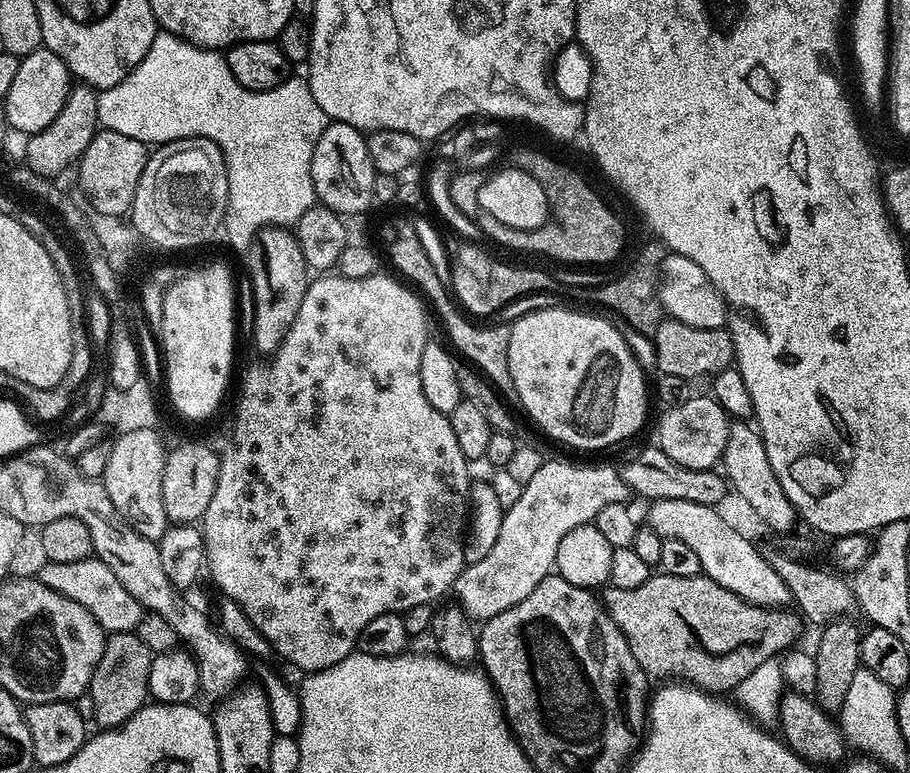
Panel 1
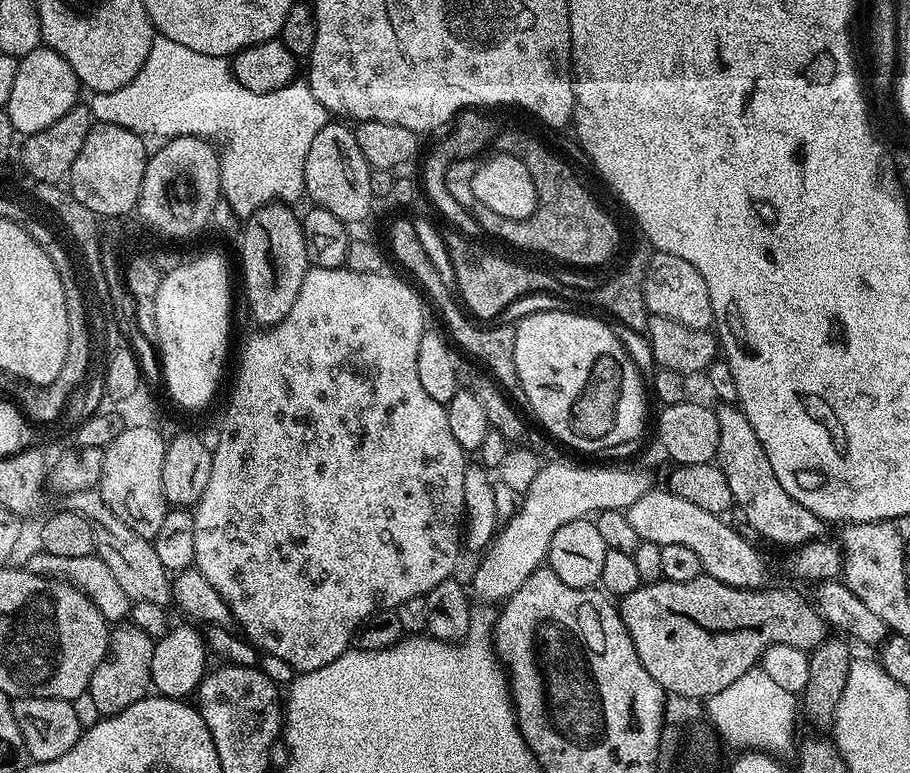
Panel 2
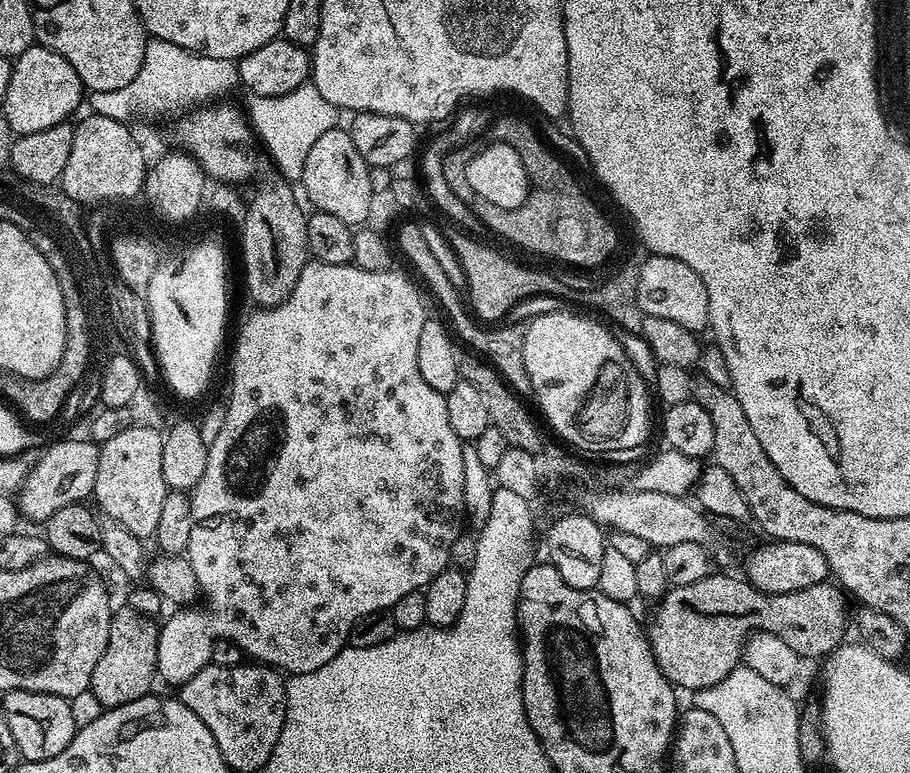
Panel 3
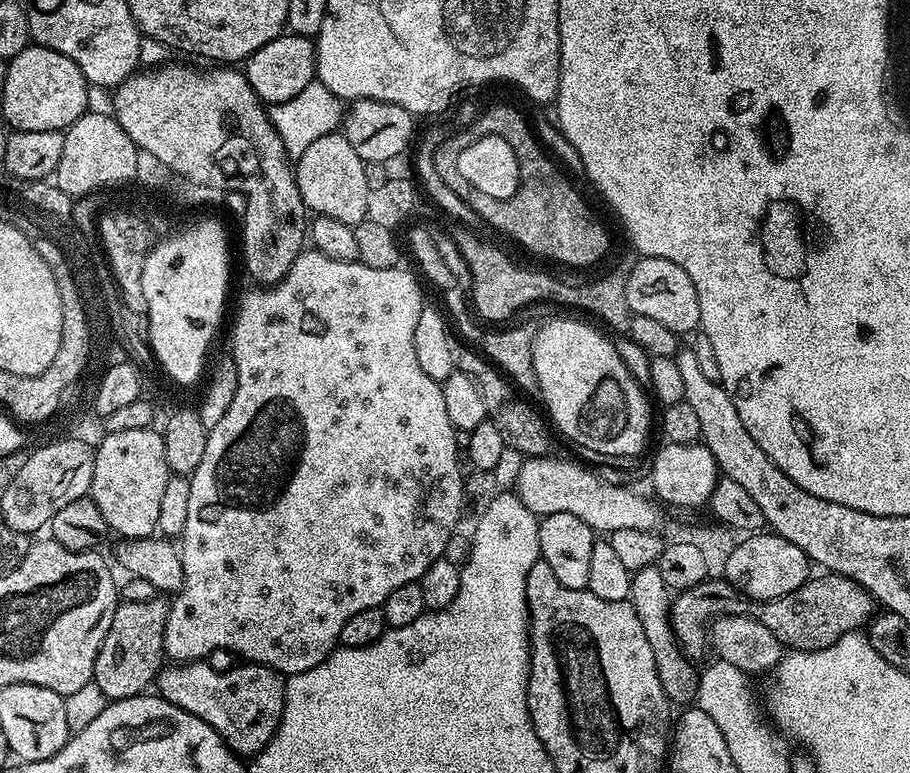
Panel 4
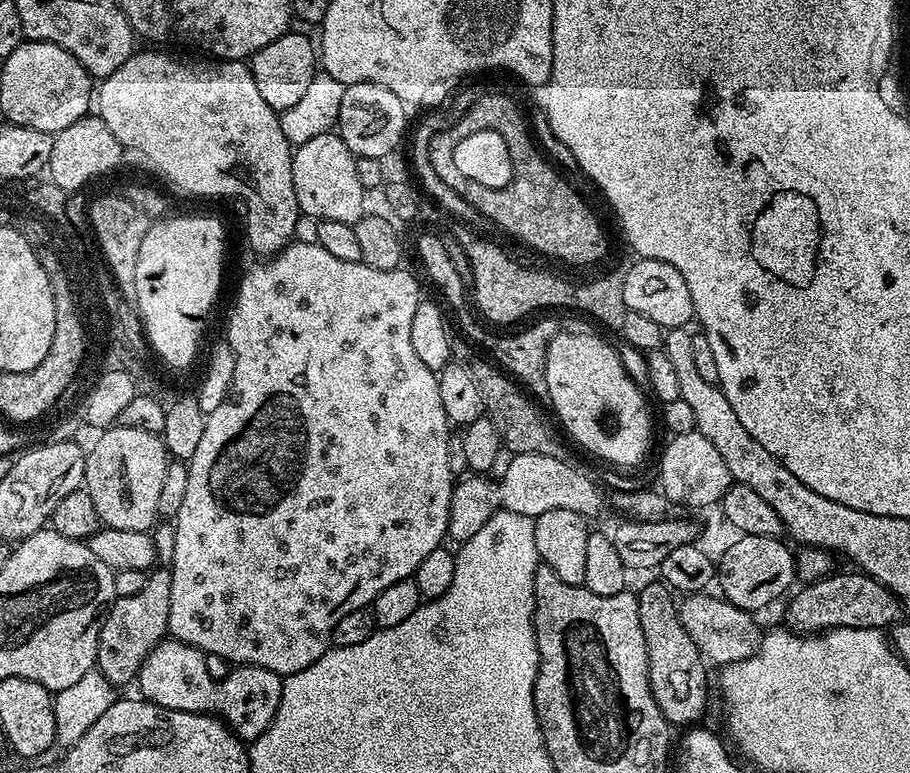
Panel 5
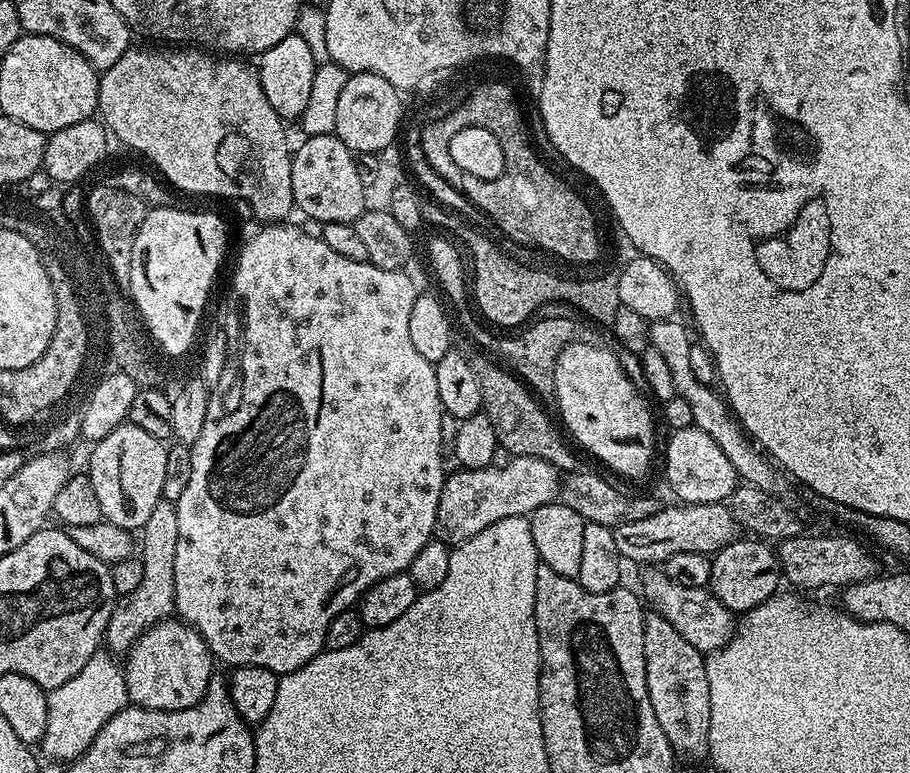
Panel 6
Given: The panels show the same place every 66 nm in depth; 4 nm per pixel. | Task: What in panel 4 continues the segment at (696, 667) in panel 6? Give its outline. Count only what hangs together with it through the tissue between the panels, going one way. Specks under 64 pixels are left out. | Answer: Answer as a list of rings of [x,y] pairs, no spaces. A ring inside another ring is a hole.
[[[655,565],[642,567],[633,573],[631,580],[631,594],[629,603],[634,606],[634,612],[638,622],[645,631],[646,640],[654,652],[655,666],[658,670],[659,681],[662,682],[664,693],[669,701],[678,704],[686,700],[691,701],[695,697],[697,686],[697,671],[690,664],[691,659],[681,647],[673,630],[671,615],[674,594],[671,588],[663,581],[662,572]]]

